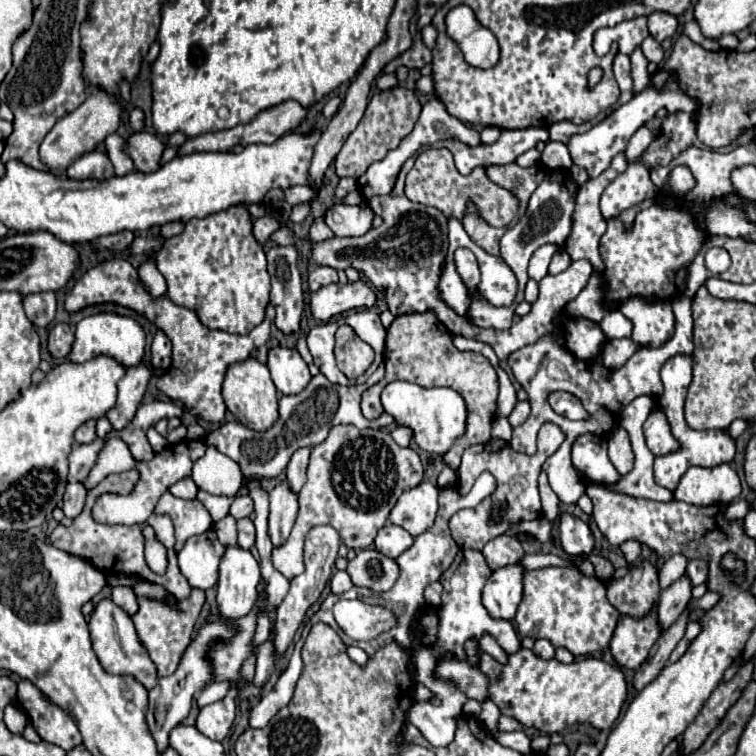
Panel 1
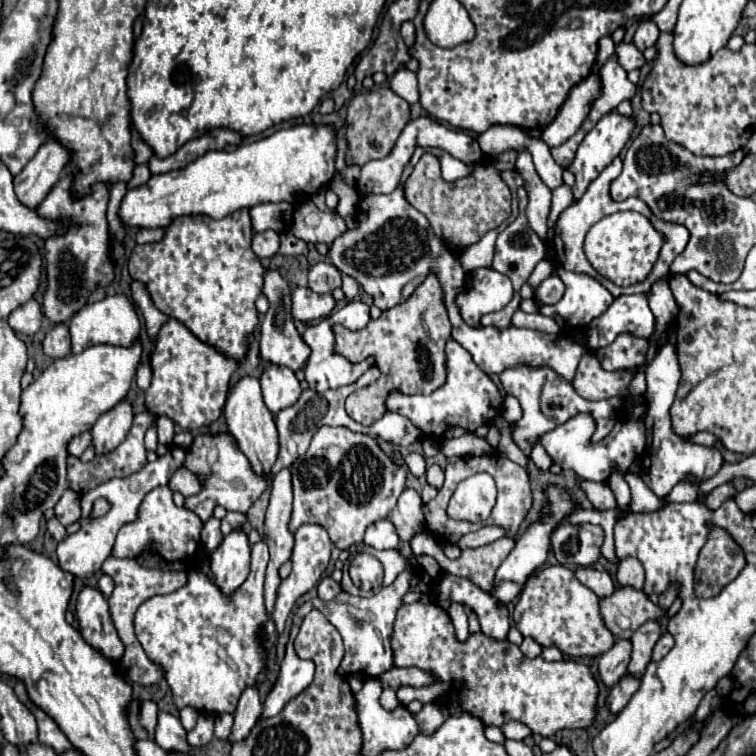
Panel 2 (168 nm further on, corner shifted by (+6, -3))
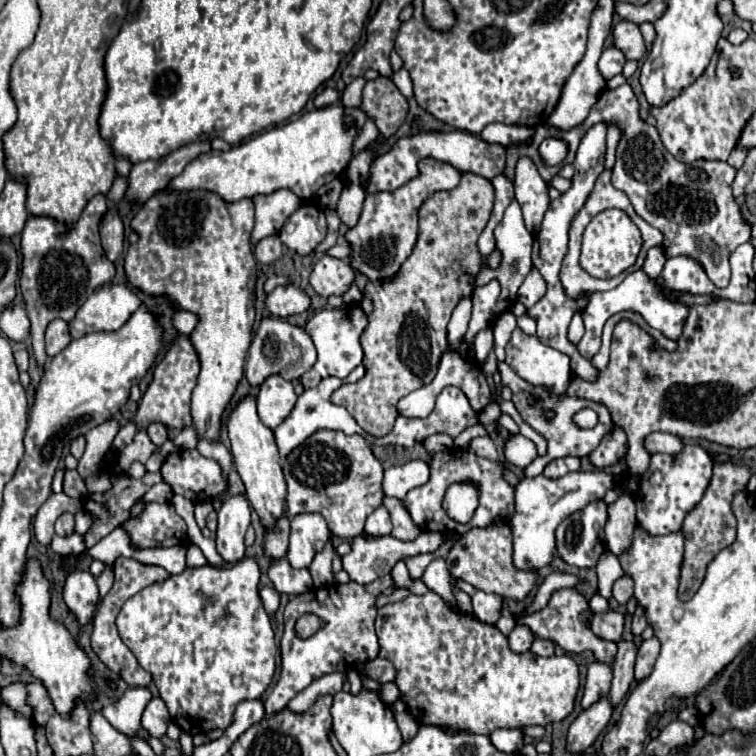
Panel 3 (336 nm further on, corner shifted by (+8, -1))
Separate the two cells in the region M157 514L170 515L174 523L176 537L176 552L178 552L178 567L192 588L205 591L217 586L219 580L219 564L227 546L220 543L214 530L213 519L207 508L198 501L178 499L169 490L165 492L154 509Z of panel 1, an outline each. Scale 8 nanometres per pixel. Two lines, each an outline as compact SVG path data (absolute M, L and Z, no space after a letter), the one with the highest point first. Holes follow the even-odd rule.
M169 490L159 498L154 512L170 515L174 523L176 552L183 548L187 539L214 528L209 511L197 498L192 500L178 499Z
M214 528L204 531L200 535L194 535L194 537L185 541L183 548L178 551L178 567L192 588L205 591L217 586L219 564L222 562L223 555L225 555L225 550L227 549L227 546L220 543Z

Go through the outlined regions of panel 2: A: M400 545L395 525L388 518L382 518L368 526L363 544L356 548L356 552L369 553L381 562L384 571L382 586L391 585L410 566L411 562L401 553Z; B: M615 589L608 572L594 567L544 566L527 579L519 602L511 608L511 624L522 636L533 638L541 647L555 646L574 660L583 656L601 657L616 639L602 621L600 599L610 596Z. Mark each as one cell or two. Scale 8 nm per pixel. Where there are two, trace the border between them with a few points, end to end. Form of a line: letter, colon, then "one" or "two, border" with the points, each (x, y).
A: two, border (363, 544), (368, 544), (377, 549), (398, 548)
B: two, border (575, 568), (575, 576), (599, 599)

